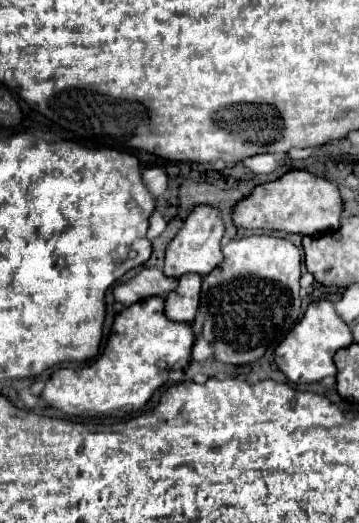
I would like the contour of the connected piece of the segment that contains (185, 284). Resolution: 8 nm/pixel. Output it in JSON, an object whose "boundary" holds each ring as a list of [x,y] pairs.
{"boundary":[[[184,274],[178,288],[166,296],[166,316],[176,322],[192,322],[200,304],[200,274]]]}

